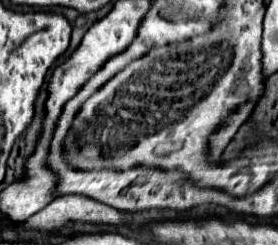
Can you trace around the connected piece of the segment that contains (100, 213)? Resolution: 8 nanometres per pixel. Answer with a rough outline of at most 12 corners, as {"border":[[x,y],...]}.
{"border":[[86,195],[54,199],[24,227],[54,229],[66,221],[122,223],[122,215]]}

